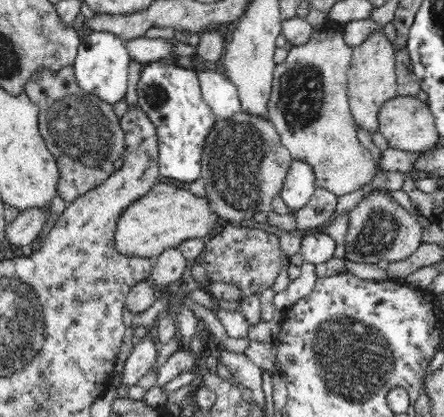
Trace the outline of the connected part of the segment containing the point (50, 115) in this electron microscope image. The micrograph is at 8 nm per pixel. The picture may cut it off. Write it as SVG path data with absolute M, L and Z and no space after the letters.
M39 66L23 90L39 107L39 132L59 167L58 196L70 203L103 184L115 172L113 162L125 150L124 132L113 106L85 92L76 81L73 66L63 66L57 72Z

